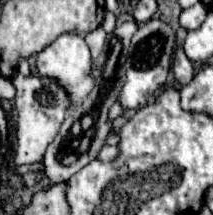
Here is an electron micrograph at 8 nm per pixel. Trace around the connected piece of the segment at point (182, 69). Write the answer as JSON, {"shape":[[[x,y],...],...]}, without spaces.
{"shape":[[[177,48],[175,50],[175,56],[173,56],[173,74],[175,74],[175,80],[183,86],[183,84],[189,84],[195,76],[195,70],[193,70],[193,64],[191,60],[185,56],[183,48]]]}

